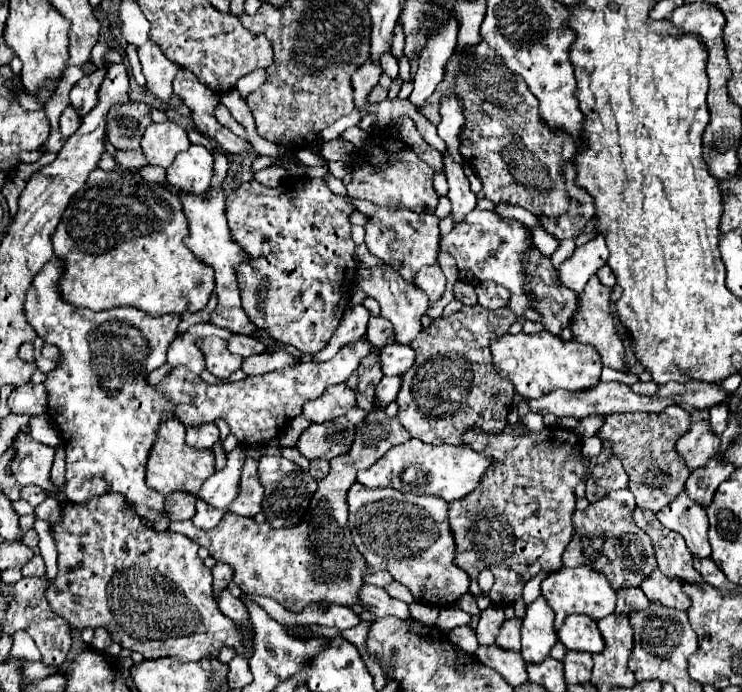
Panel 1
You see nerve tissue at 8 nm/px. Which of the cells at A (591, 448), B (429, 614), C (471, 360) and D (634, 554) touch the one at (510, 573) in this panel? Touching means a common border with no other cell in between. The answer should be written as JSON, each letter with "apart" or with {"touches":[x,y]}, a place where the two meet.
{"A":{"touches":[581,451]},"B":"apart","C":{"touches":[482,430]},"D":{"touches":[570,540]}}

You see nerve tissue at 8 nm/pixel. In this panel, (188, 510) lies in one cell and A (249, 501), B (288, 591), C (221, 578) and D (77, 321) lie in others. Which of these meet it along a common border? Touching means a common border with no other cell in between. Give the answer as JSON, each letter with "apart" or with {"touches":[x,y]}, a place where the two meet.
{"A":"apart","B":{"touches":[181,520]},"C":"apart","D":{"touches":[163,511]}}

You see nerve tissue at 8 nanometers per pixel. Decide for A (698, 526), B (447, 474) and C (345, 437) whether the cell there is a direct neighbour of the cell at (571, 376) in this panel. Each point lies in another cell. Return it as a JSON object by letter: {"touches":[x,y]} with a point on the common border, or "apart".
{"A":"apart","B":"apart","C":"apart"}

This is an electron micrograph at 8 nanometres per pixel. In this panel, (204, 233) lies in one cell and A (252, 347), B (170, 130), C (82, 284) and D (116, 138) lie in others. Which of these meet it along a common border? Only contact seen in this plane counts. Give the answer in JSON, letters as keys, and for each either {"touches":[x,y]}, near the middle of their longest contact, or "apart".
{"A":{"touches":[243,333]},"B":"apart","C":{"touches":[190,249]},"D":"apart"}

